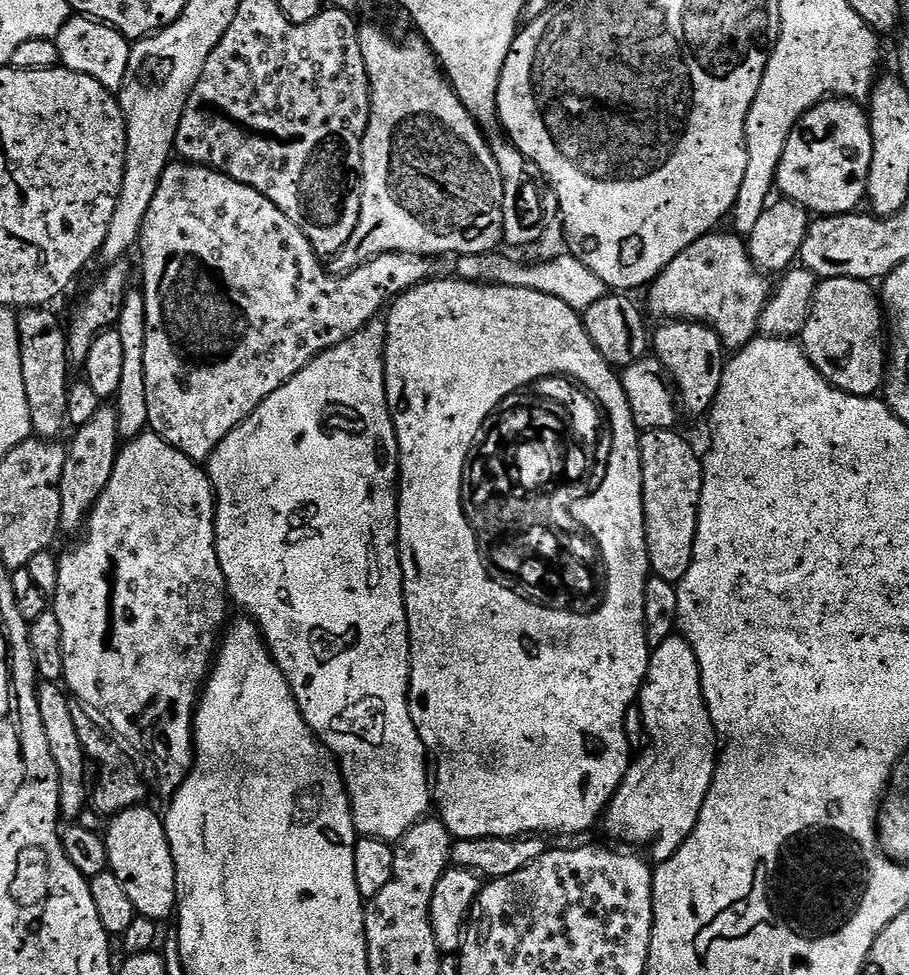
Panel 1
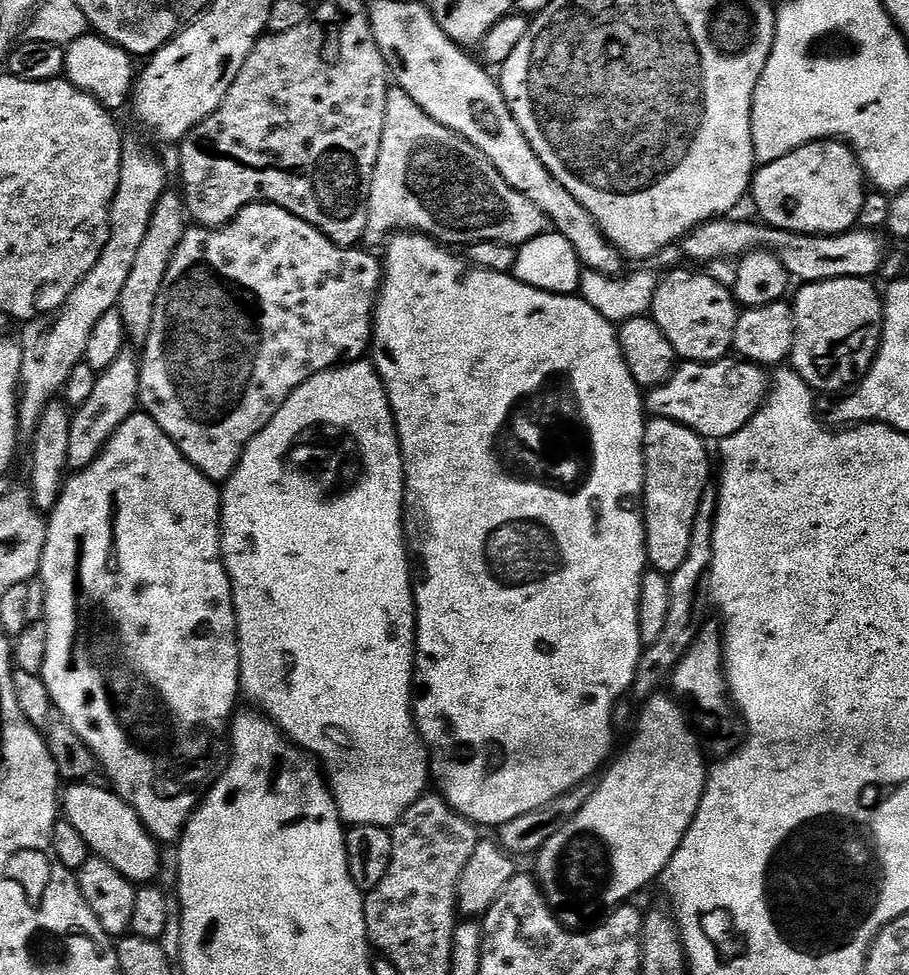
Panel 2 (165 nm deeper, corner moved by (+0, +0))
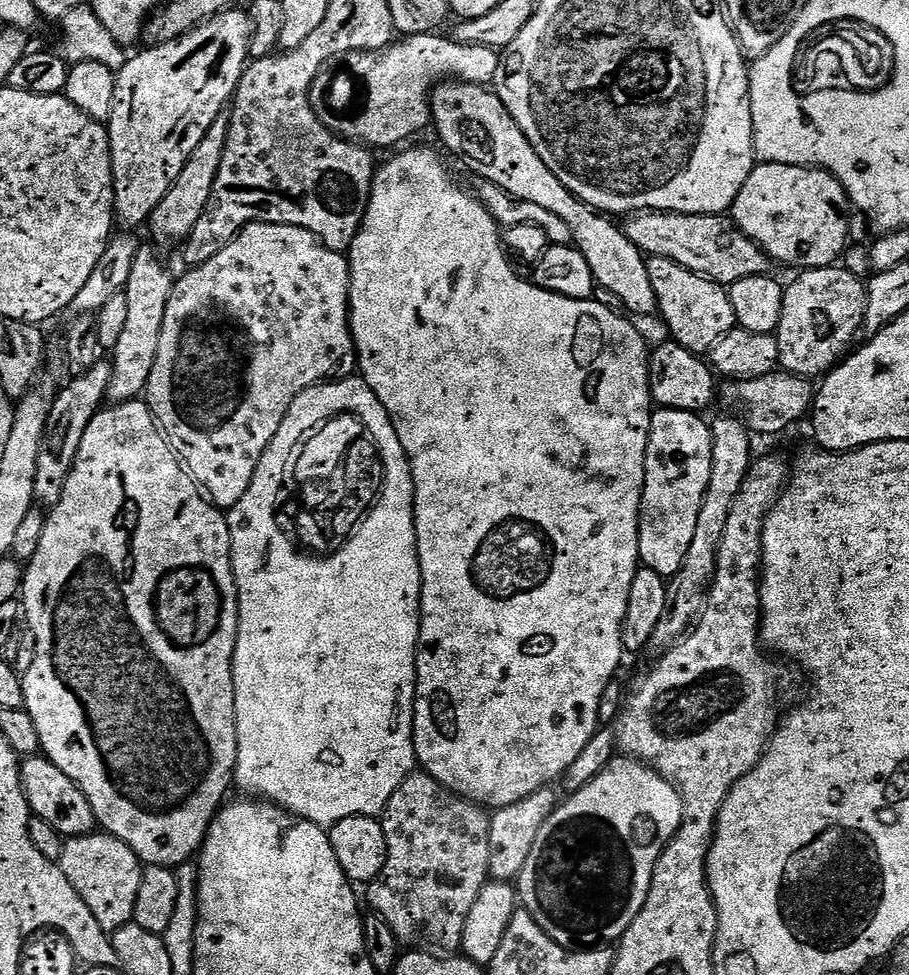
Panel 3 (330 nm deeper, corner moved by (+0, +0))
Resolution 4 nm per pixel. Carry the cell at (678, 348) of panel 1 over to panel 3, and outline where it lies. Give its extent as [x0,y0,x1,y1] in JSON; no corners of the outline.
[648,256,737,354]

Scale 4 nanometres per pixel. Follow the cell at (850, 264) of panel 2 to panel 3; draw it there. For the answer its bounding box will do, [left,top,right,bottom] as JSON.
[626,212,774,286]

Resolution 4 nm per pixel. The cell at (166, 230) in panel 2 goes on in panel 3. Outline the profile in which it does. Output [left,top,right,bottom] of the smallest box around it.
[150,114,230,245]

